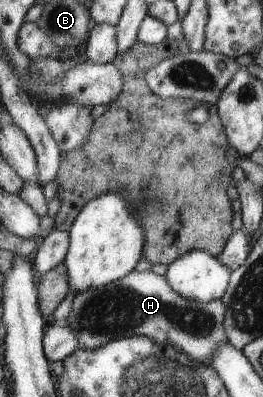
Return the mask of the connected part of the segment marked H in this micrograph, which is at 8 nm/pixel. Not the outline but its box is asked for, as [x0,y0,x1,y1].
[63,270,228,366]

